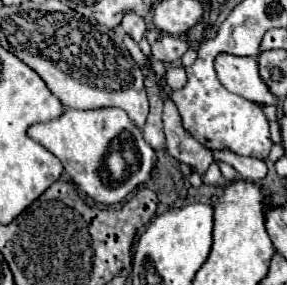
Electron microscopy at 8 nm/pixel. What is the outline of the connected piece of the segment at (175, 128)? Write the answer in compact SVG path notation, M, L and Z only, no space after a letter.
M171 97L165 99L163 131L165 131L165 151L171 157L191 165L199 175L203 175L207 167L213 163L213 153L185 131L185 127L181 125L177 105L171 101Z

